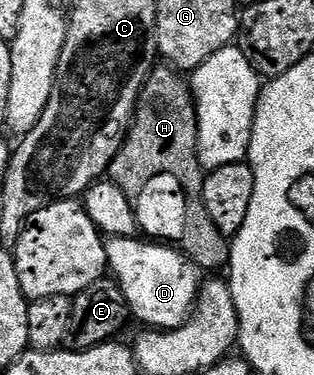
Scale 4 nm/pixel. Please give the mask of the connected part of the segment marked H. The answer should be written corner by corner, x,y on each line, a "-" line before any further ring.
156,66
147,75
139,95
139,105
135,107
135,119
127,130
121,150
111,163
109,180
124,192
131,188
131,180
151,176
151,172
179,172
187,183
196,183
200,187
205,175
205,169
199,162
199,119
195,93
191,91
190,83
171,66

